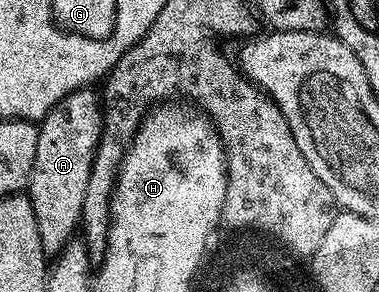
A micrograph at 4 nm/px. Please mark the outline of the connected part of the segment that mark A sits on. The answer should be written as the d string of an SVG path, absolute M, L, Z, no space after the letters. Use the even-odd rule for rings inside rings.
M83 87L70 93L54 105L38 126L38 149L34 149L34 169L26 194L34 209L34 221L38 221L38 237L42 237L45 256L59 255L65 245L73 242L82 223L86 189L90 185L90 171L98 149L100 134L104 128L102 99L92 87Z

